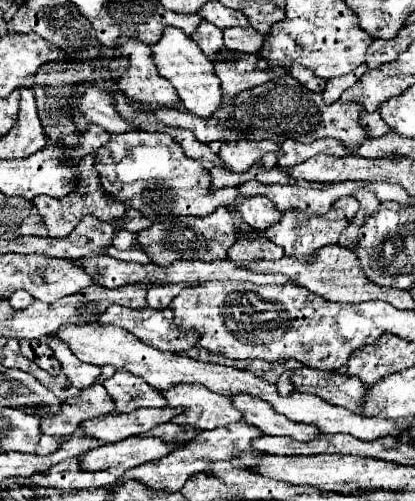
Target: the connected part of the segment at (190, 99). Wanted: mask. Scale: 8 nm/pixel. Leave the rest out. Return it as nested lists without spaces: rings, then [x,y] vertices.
[[[166,29],[166,33],[162,35],[162,41],[158,41],[158,45],[154,45],[152,49],[154,49],[154,61],[160,69],[160,75],[174,85],[184,107],[196,117],[202,117],[202,119],[212,117],[212,113],[220,109],[222,99],[224,99],[220,81],[214,73],[212,59],[206,57],[200,51],[200,47],[180,29]]]

